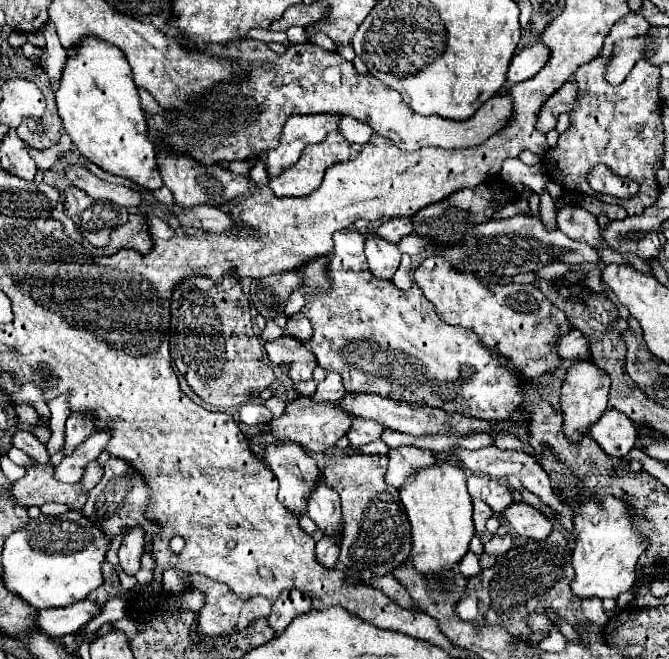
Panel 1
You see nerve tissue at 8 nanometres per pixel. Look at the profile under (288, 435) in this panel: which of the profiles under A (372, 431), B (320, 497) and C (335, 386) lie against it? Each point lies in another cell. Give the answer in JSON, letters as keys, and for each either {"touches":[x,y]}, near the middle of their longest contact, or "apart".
{"A":{"touches":[349,427]},"B":"apart","C":{"touches":[321,401]}}

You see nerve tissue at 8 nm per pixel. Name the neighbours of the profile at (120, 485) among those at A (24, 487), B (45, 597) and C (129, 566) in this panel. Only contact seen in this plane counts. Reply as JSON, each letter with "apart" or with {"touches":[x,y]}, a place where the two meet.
{"A":{"touches":[83,503]},"B":{"touches":[95,525]},"C":{"touches":[143,528]}}

